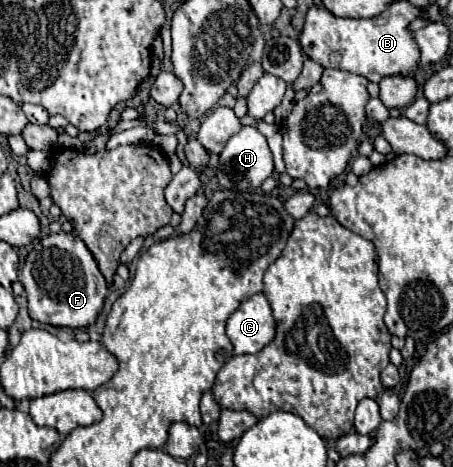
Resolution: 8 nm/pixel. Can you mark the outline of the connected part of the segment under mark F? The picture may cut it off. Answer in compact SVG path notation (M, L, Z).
M67 232L43 238L39 242L39 248L29 252L21 268L21 282L27 290L29 316L33 320L69 328L87 328L95 324L109 290L109 284L103 278L97 260L93 258L85 242L79 236Z

